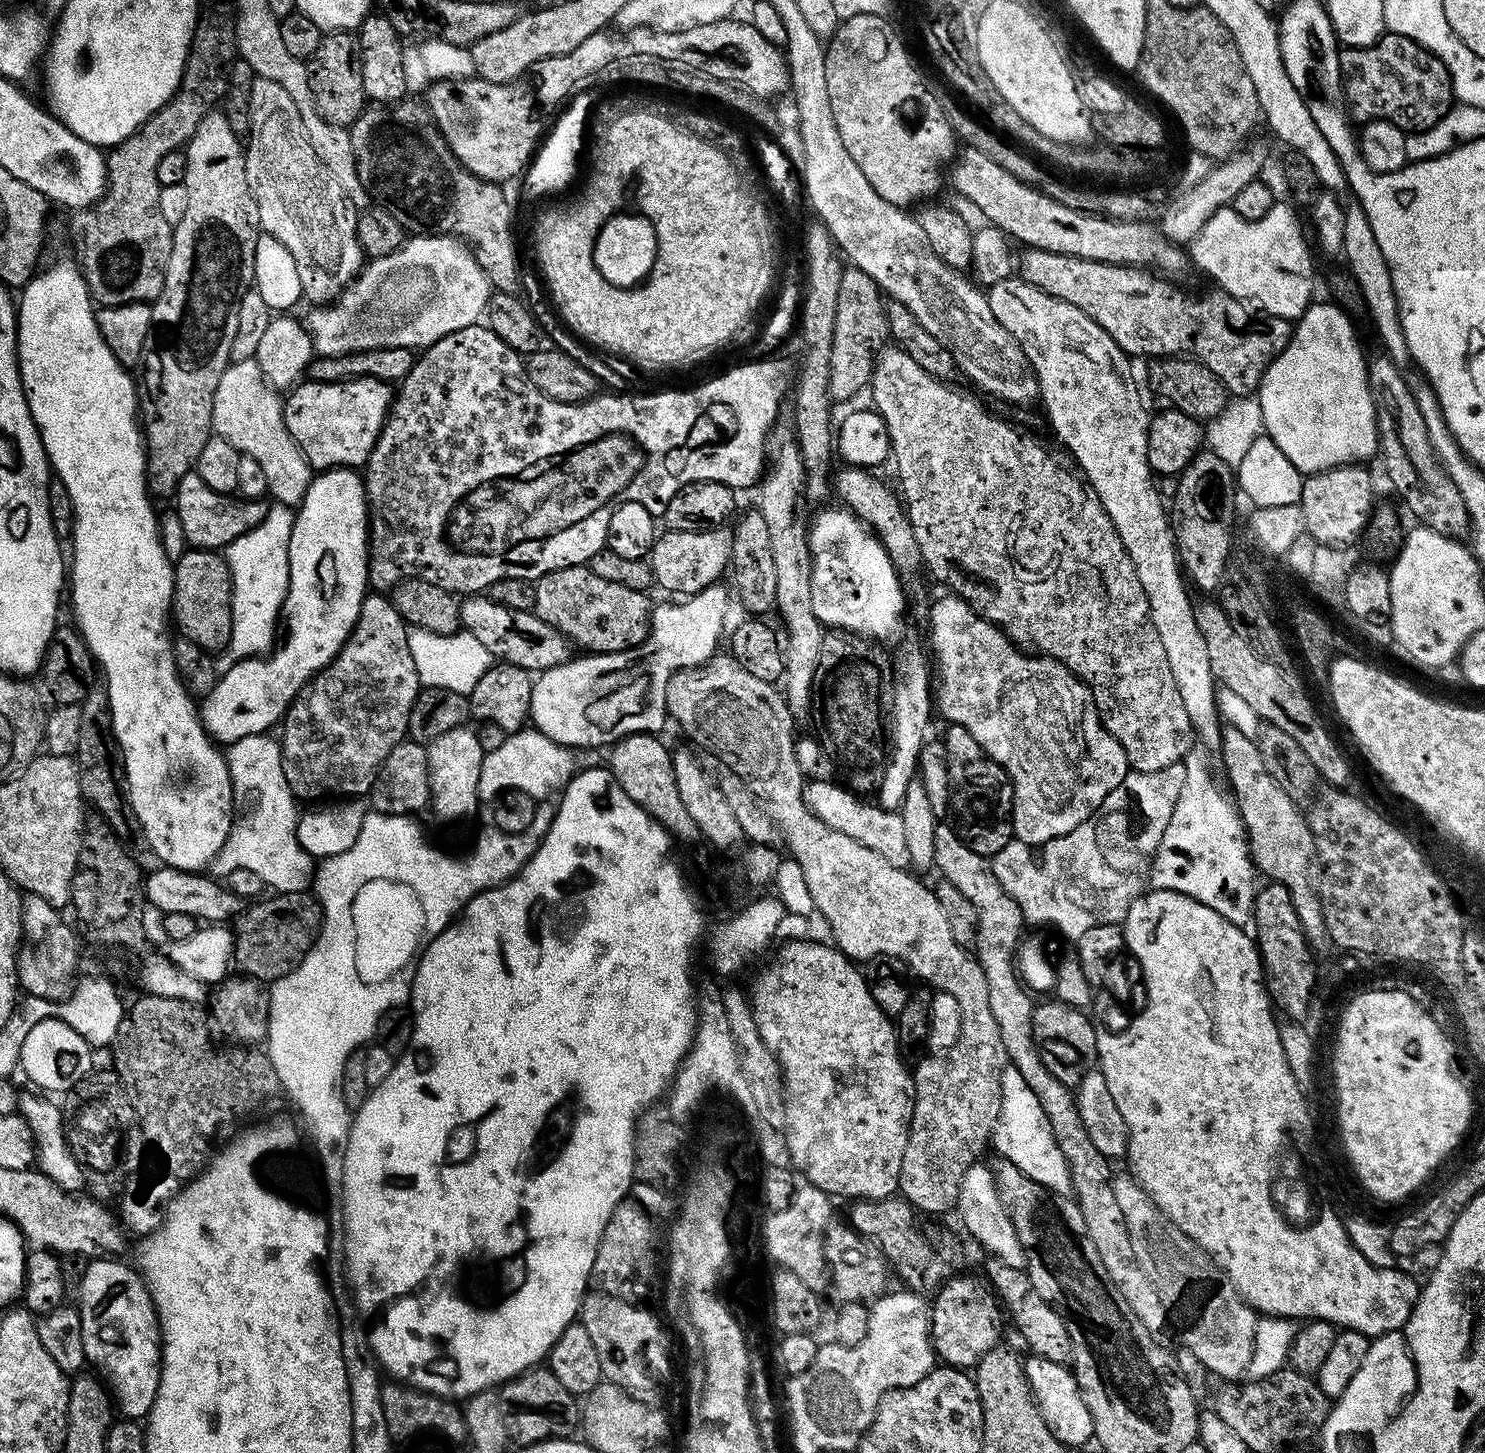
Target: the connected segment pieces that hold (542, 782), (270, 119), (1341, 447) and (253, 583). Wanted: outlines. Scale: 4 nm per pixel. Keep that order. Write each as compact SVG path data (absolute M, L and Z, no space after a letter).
M521 730L503 737L504 741L496 749L489 751L481 761L481 776L478 778L479 799L495 801L508 789L524 791L541 798L551 792L559 793L577 771L573 749L546 738L535 730Z
M256 76L253 89L250 90L251 132L246 137L246 178L258 206L258 218L261 229L267 235L278 238L290 254L294 254L294 266L298 266L298 282L302 282L303 299L312 302L331 302L348 287L350 280L360 275L360 269L366 263L364 251L356 237L356 220L350 211L350 201L342 186L326 170L326 166L314 154L314 146L306 134L302 114L294 106L294 98L270 82L270 78Z
M1335 303L1309 304L1300 319L1295 321L1286 350L1276 356L1260 380L1258 399L1264 419L1263 431L1304 476L1342 464L1366 462L1379 451L1380 439L1376 433L1374 402L1368 389L1366 355L1360 349L1360 340L1351 319L1353 317Z
M273 503L266 518L256 528L235 538L226 547L228 569L232 575L232 637L219 653L221 669L234 666L240 660L259 657L273 647L288 593L288 551L295 521L289 505Z

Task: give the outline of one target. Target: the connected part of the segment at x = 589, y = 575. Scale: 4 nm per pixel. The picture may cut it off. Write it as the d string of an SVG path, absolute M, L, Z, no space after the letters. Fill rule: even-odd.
M582 564L566 566L562 570L548 572L536 585L535 613L542 622L554 626L554 630L576 644L588 654L597 652L621 652L627 648L636 648L648 637L648 630L652 622L653 605L648 604L648 596L638 590L630 590L630 586L618 586L618 582L606 582L606 578L598 578L588 567Z

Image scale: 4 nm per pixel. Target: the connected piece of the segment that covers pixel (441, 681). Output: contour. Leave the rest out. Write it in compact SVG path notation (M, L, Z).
M409 627L410 654L414 654L414 666L418 666L420 683L425 688L445 688L469 693L474 690L478 678L492 667L494 658L474 634L457 630L450 634L438 634L425 628Z

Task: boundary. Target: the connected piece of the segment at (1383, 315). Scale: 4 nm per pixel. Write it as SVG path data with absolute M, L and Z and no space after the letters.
M1352 202L1345 207L1345 236L1342 251L1343 259L1348 259L1347 275L1354 278L1358 290L1364 299L1364 312L1372 319L1380 340L1384 343L1383 351L1398 366L1409 363L1406 338L1402 334L1400 307L1394 294L1394 282L1390 282L1390 270L1386 266L1386 258L1382 258L1382 250L1378 247L1378 238L1374 238L1374 230L1370 230L1370 222L1359 204Z

